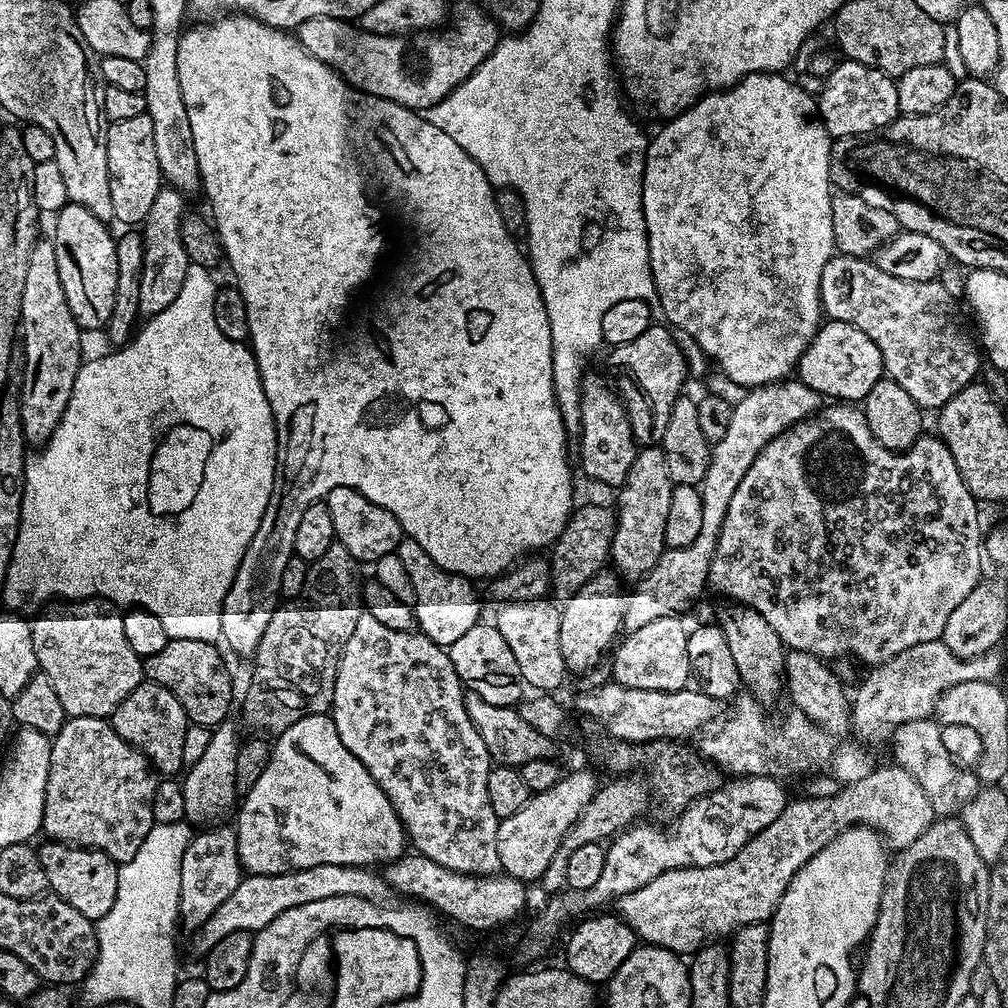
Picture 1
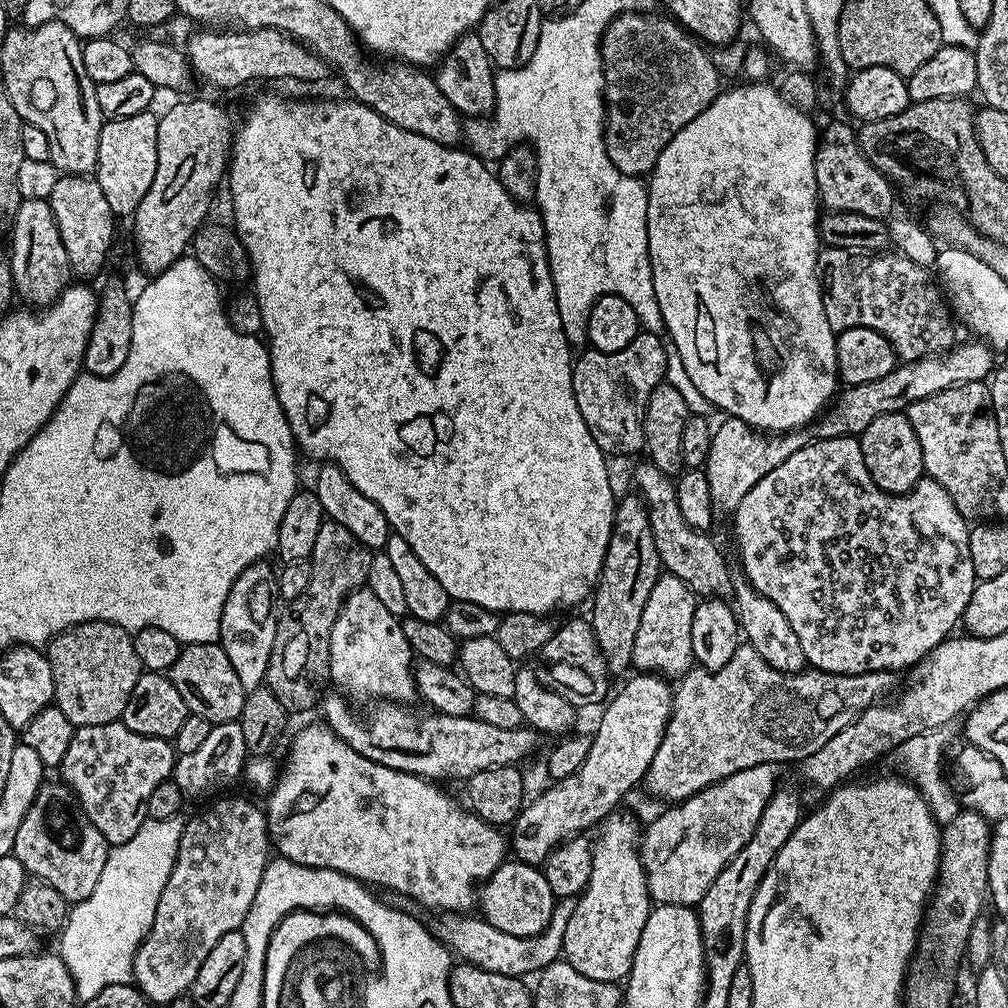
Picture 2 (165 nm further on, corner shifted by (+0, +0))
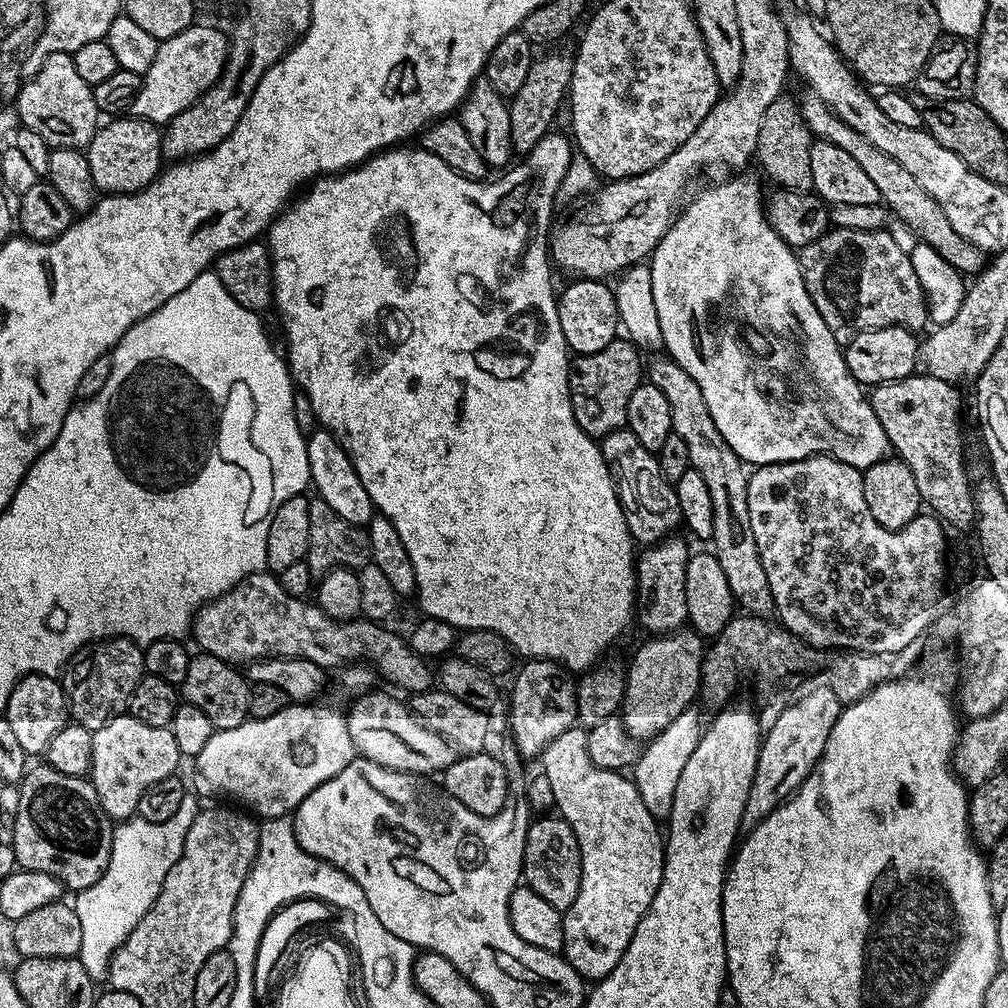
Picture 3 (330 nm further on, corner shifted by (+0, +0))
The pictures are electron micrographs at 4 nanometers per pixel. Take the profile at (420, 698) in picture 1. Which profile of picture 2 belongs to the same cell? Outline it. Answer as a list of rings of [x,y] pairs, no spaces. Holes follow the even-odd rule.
[[[368,587],[357,588],[344,599],[334,626],[330,630],[328,674],[349,697],[377,696],[380,702],[412,702],[416,700],[414,653],[402,634],[400,620]]]

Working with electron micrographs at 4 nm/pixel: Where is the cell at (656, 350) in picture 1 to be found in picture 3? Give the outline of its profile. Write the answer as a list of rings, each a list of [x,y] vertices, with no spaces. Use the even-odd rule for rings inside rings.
[[[617,338],[589,356],[577,355],[568,369],[568,389],[574,418],[587,436],[603,438],[625,427],[630,394],[642,382],[641,349],[628,338]]]

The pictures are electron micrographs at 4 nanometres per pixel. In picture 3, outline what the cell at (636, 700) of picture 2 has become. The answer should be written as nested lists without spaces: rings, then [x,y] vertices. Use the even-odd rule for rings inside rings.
[[[677,630],[667,634],[656,634],[637,650],[632,656],[632,665],[626,668],[626,683],[624,685],[624,702],[622,719],[624,729],[636,740],[647,742],[653,736],[665,730],[666,726],[682,714],[687,708],[693,707],[700,690],[700,670],[706,644],[701,637],[691,630]]]

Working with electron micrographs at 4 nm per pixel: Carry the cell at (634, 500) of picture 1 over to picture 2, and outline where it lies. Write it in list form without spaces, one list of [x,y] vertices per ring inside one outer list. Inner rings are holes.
[[[631,494],[616,505],[610,542],[606,546],[606,558],[600,571],[600,581],[591,597],[590,623],[597,639],[597,648],[609,673],[627,673],[632,668],[634,638],[638,626],[642,626],[642,610],[646,610],[646,598],[654,590],[654,582],[662,575],[658,558],[658,546],[654,546],[654,530],[650,530],[650,518],[643,500]]]

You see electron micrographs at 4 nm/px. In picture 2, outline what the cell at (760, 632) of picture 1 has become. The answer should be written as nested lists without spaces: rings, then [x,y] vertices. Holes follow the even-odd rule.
[[[643,462],[636,468],[636,488],[641,500],[643,500],[648,517],[650,518],[650,530],[654,530],[654,546],[658,546],[658,558],[660,559],[663,571],[670,576],[676,576],[690,591],[695,592],[700,598],[724,598],[731,593],[734,573],[728,569],[728,560],[720,553],[720,548],[711,540],[708,532],[700,532],[686,518],[682,518],[682,510],[678,510],[678,494],[673,477],[662,474],[658,466],[651,462]]]

